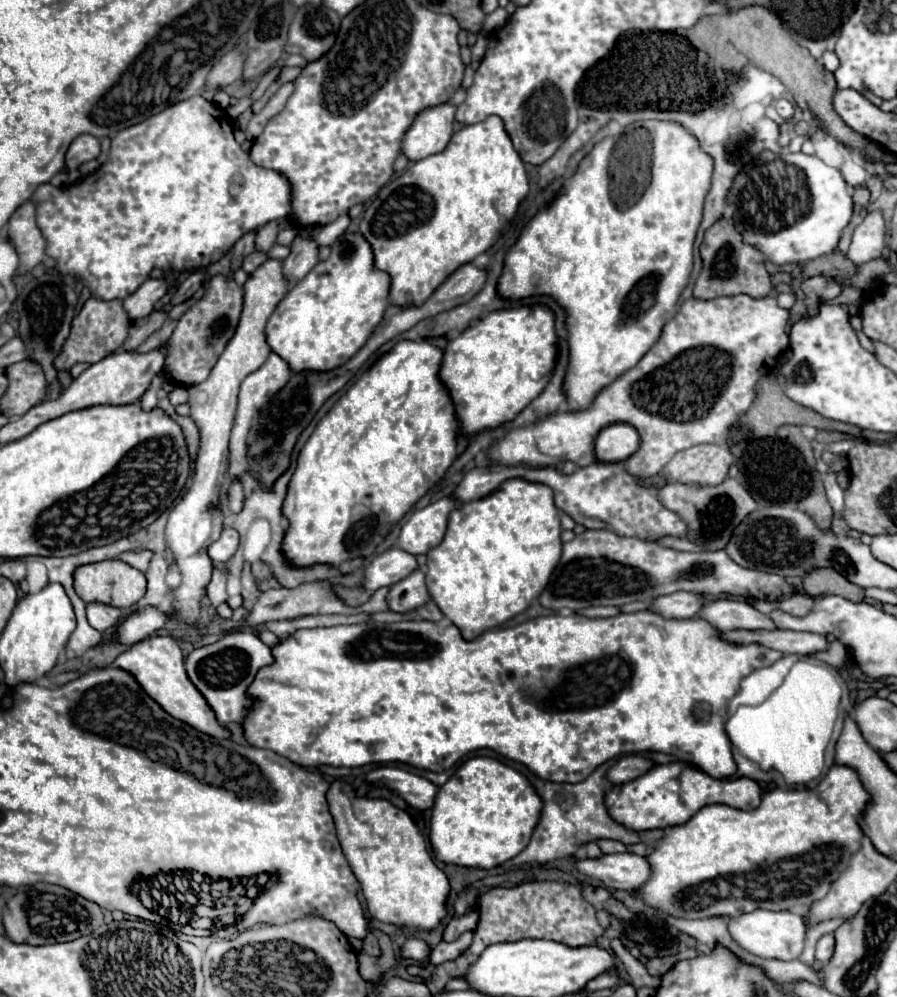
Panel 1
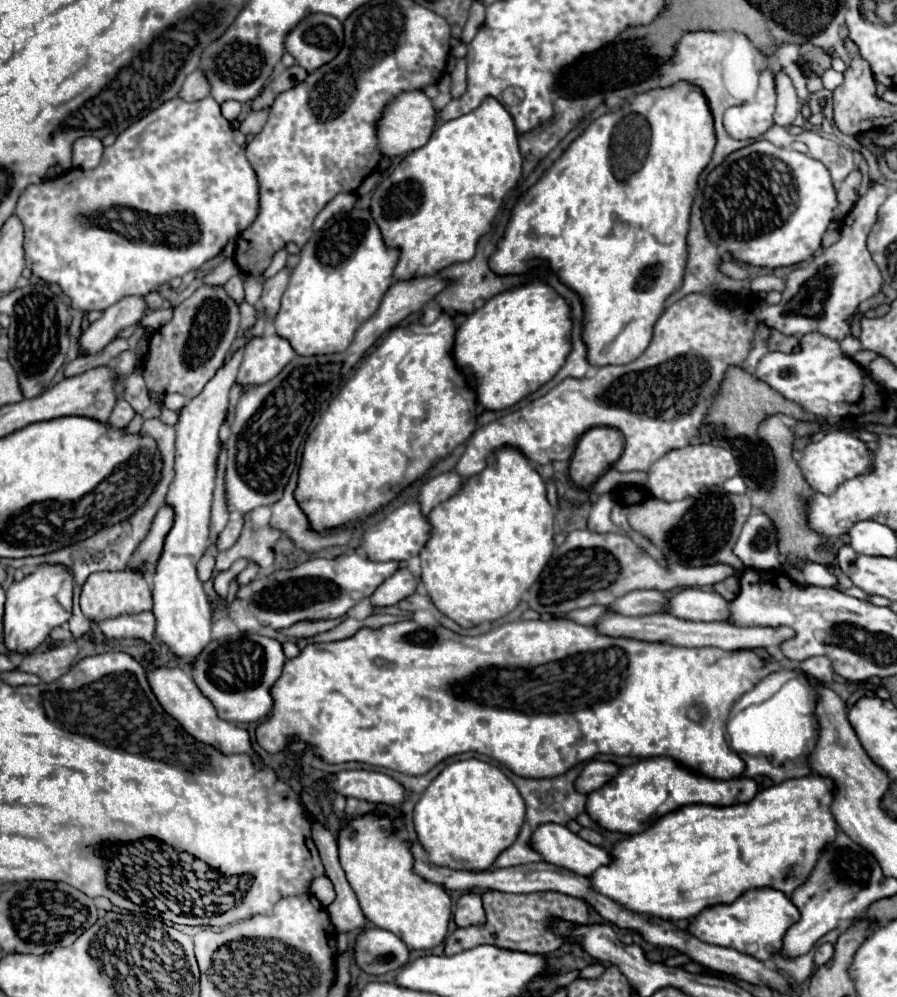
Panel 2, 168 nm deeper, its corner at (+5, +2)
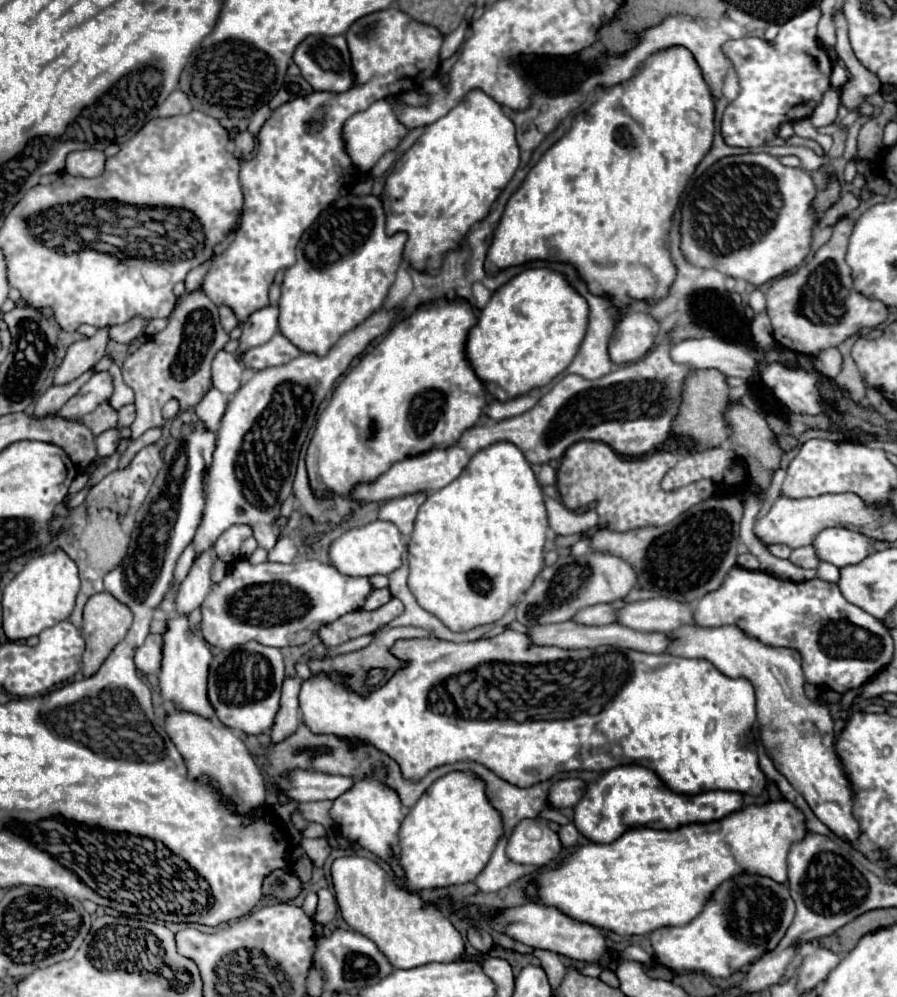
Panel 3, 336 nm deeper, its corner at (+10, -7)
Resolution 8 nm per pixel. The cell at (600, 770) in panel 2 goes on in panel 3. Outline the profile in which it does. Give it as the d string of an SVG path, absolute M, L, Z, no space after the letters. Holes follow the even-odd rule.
M560 779L552 783L548 791L548 803L552 807L574 807L584 791L586 783L582 779Z

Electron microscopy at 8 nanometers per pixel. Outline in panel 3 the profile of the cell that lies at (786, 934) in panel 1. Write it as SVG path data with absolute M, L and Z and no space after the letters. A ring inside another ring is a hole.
M740 873L728 881L724 881L712 897L706 901L702 913L684 927L660 927L650 933L650 945L662 965L672 971L686 973L706 973L712 979L726 979L734 973L746 973L746 969L758 961L764 953L772 951L780 939L786 935L792 919L794 919L794 901L790 897L788 885L778 883L770 877Z

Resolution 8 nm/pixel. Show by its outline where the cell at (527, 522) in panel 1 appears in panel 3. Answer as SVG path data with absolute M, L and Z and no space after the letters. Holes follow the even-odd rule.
M508 441L480 449L460 477L430 493L418 509L414 527L430 527L430 533L416 535L408 543L408 587L420 607L436 615L450 631L468 631L502 619L544 565L548 531L544 493L522 451Z

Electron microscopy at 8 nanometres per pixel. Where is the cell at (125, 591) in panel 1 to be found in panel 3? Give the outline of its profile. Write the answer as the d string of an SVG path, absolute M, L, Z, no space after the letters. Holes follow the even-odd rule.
M102 591L102 593L96 593L94 597L90 597L90 601L84 607L84 623L82 623L82 635L86 637L86 653L82 659L84 677L92 677L102 667L102 663L106 661L110 651L128 633L130 625L132 625L130 609L126 609L126 605L122 605L120 601L114 601L114 597L110 597L110 593Z

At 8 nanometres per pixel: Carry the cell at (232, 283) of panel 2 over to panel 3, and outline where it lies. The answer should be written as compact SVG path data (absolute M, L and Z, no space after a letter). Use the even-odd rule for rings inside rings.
M220 307L220 323L222 323L222 327L224 327L226 333L230 333L238 325L234 313L230 313L230 309L226 309L226 307Z

